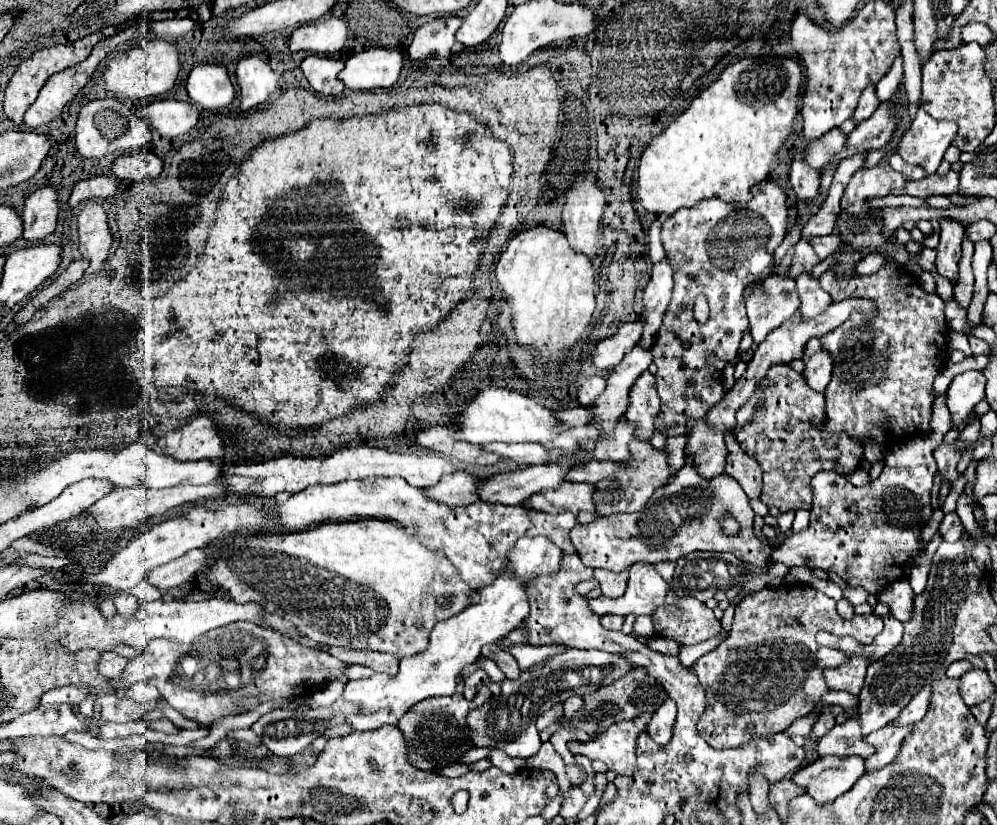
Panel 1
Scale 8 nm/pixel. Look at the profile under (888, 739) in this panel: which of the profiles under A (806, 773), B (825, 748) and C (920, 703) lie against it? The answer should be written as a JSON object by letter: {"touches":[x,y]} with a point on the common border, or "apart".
{"A":{"touches":[865,764]},"B":{"touches":[871,746]},"C":{"touches":[901,726]}}

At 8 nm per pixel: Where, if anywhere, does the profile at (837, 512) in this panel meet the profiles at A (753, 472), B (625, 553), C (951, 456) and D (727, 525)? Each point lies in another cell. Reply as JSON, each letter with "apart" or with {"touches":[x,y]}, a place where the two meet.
{"A":"apart","B":{"touches":[775,547]},"C":{"touches":[934,457]},"D":"apart"}

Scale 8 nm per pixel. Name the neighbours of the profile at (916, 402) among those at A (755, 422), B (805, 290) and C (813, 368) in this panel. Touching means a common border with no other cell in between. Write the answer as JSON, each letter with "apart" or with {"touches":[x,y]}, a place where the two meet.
{"A":{"touches":[835,434]},"B":{"touches":[824,290]},"C":{"touches":[831,362]}}

